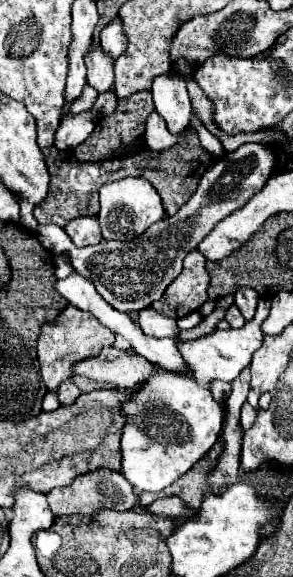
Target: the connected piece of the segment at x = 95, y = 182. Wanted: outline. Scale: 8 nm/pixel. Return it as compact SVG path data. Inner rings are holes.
M187 129L185 135L181 135L181 143L175 143L169 147L169 151L141 151L135 155L125 157L113 157L105 161L95 163L79 163L73 155L73 151L57 151L55 147L45 149L45 161L47 169L51 173L51 185L49 195L45 203L41 203L33 215L39 223L55 223L59 227L65 227L71 219L81 215L97 215L99 211L99 187L107 181L119 181L125 177L145 177L161 195L167 215L175 215L181 205L185 205L191 195L197 191L197 183L207 171L207 167L213 165L215 157L205 151L199 143L199 135L195 129Z

